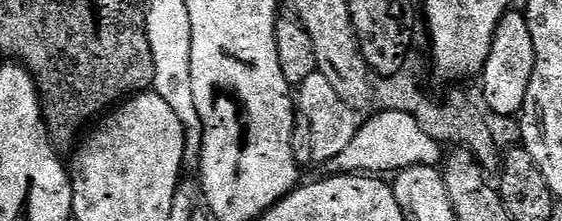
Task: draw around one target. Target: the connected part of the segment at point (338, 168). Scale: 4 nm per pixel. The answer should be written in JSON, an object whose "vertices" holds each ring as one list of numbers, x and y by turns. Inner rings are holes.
{"vertices":[[379,110,361,124,359,131,341,154,323,162,322,169,329,176,392,175,410,166,438,167,443,161,443,146,428,137,412,114]]}

